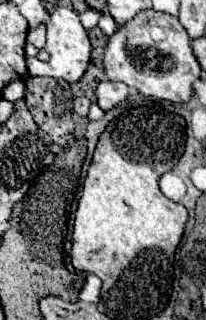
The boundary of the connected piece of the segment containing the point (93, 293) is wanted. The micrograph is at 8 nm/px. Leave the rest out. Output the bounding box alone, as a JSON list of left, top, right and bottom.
[80,273,102,303]

